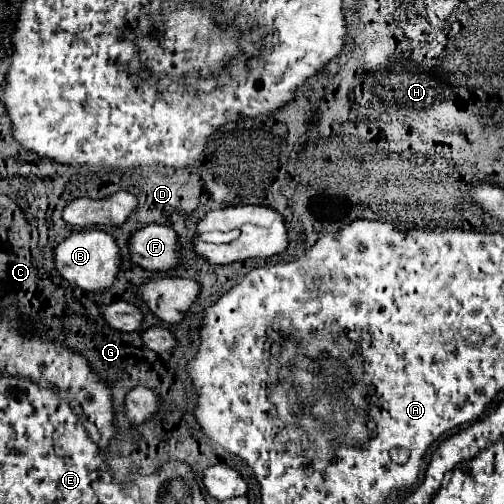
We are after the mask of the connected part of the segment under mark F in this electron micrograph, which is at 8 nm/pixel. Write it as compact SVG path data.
M151 223L129 237L129 257L135 265L149 271L169 271L179 265L177 233L167 225Z

